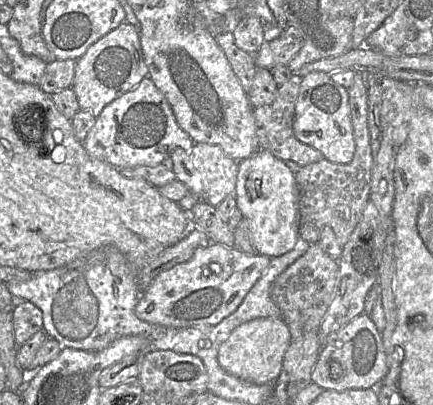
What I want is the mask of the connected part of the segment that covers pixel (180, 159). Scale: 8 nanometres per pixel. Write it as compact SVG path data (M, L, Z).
M194 143L191 149L175 148L170 154L173 172L177 180L184 183L191 194L217 207L227 196L234 195L238 174L238 163L216 145Z

